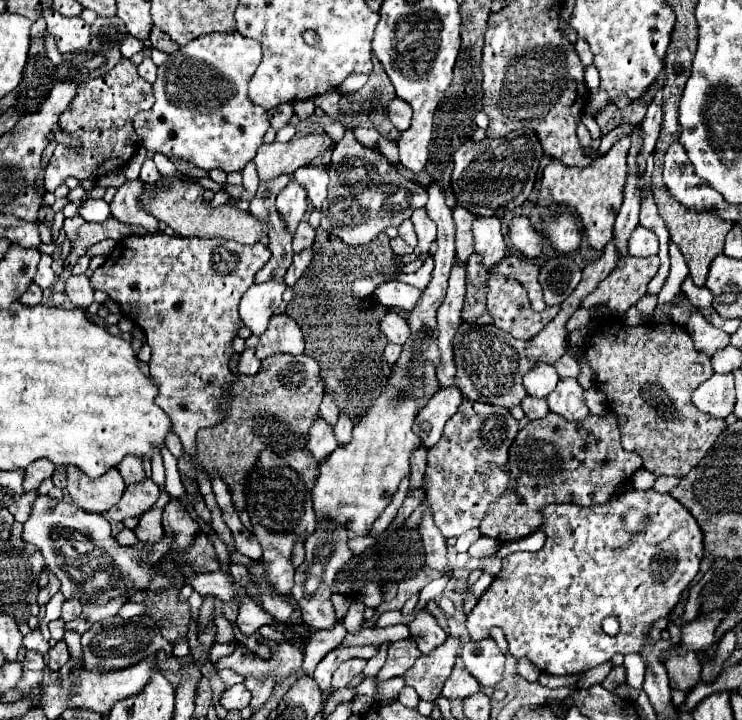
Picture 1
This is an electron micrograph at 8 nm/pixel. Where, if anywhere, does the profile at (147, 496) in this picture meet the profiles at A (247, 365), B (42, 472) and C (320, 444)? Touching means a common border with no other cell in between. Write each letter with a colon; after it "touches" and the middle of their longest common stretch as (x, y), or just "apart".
A: apart
B: apart
C: apart

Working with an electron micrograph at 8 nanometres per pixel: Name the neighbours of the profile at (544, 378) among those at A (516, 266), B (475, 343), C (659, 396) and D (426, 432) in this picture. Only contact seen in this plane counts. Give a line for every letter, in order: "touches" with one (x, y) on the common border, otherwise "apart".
A: apart
B: touches (529, 371)
C: apart
D: apart

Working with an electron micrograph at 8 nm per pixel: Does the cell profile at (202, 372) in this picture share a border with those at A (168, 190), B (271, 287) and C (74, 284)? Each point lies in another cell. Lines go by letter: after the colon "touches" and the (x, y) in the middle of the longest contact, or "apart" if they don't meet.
A: touches (216, 237)
B: touches (239, 303)
C: touches (90, 284)

